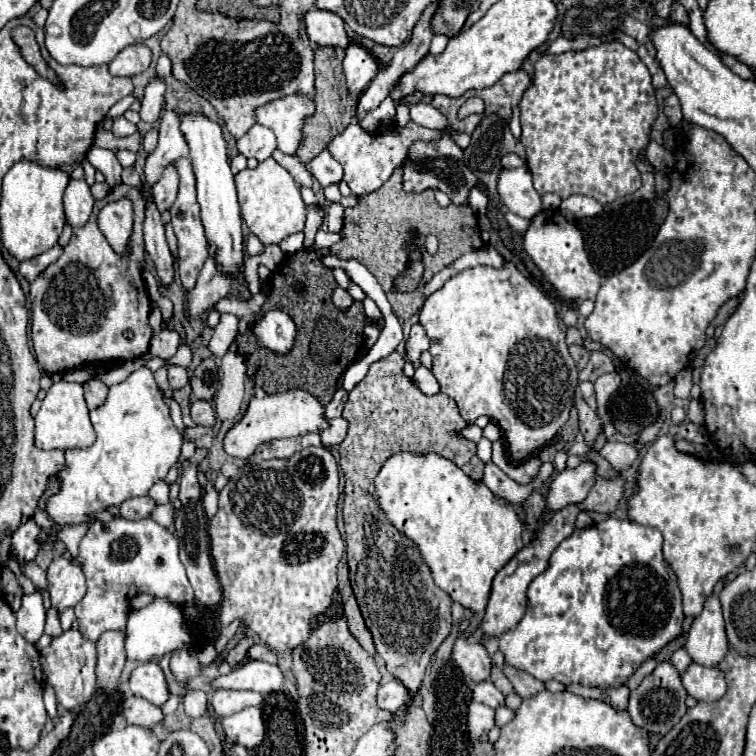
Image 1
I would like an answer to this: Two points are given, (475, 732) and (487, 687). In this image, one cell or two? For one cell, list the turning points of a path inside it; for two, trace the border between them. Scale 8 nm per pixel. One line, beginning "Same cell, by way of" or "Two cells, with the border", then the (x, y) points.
Two cells, with the border (473, 701), (485, 704), (486, 706), (493, 708), (495, 711)

